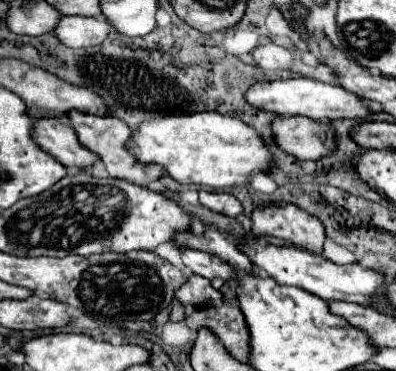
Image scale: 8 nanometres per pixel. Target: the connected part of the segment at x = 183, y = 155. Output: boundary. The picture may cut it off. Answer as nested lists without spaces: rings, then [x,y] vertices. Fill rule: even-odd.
[[[217,111],[147,119],[139,123],[125,147],[137,157],[137,161],[145,165],[161,165],[163,173],[179,183],[209,185],[213,189],[247,185],[253,173],[265,171],[273,163],[255,129]]]

